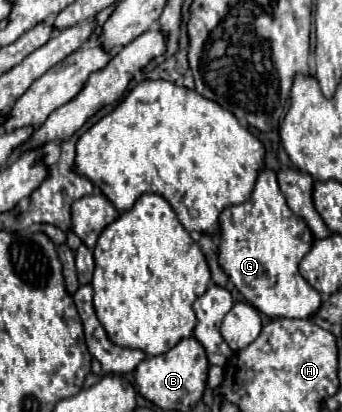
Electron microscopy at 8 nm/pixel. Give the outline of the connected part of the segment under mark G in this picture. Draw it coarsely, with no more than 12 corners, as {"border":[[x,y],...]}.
{"border":[[275,173],[219,215],[219,265],[267,317],[309,319],[313,233]]}

